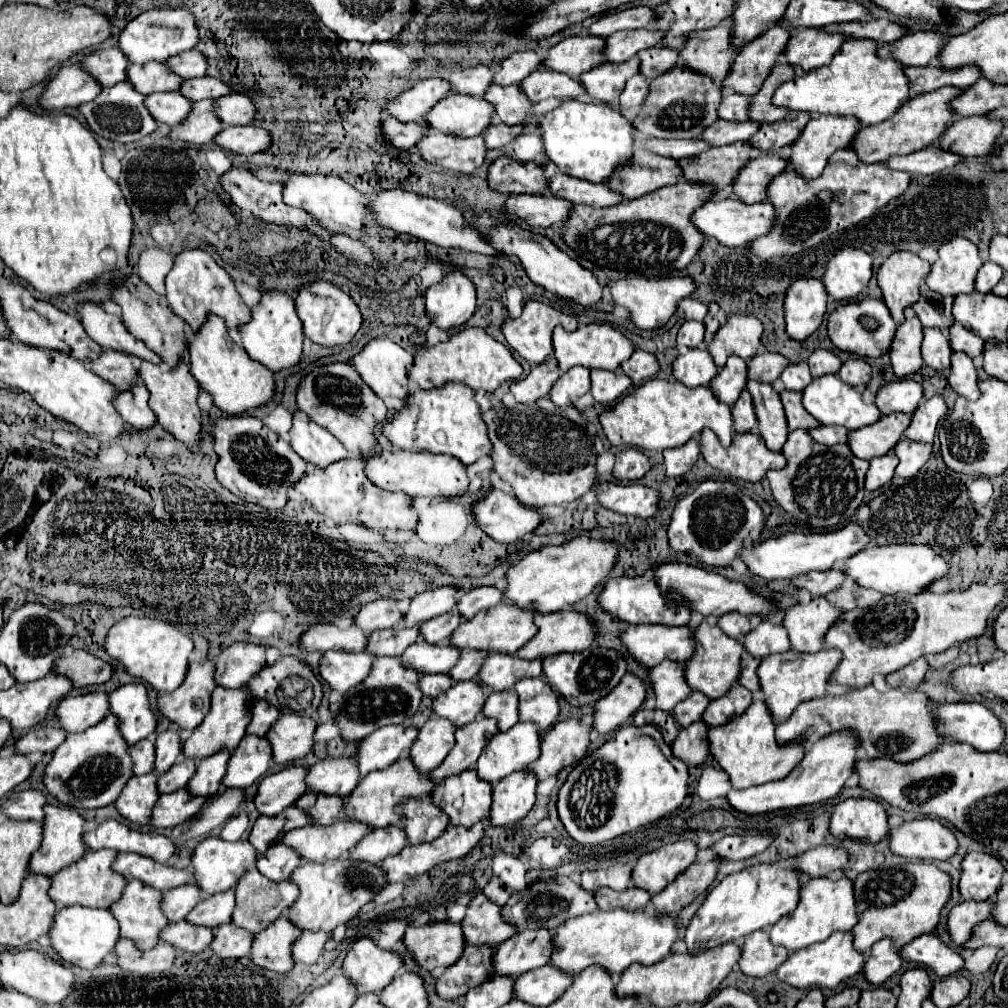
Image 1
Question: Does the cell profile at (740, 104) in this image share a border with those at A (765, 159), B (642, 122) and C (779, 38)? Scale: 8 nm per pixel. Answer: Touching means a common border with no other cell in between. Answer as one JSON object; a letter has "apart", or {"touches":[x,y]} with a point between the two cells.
{"A":"apart","B":{"touches":[719,104]},"C":{"touches":[736,92]}}

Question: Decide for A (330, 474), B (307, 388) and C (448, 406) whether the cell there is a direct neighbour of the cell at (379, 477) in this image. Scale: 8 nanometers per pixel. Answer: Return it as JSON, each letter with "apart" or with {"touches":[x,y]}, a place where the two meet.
{"A":{"touches":[379,486]},"B":{"touches":[373,456]},"C":{"touches":[434,453]}}

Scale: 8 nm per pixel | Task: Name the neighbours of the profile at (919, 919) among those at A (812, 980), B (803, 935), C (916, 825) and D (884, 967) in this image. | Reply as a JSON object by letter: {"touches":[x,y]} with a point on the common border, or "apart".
{"A":{"touches":[854,946]},"B":{"touches":[855,905]},"C":{"touches":[919,859]},"D":{"touches":[880,940]}}

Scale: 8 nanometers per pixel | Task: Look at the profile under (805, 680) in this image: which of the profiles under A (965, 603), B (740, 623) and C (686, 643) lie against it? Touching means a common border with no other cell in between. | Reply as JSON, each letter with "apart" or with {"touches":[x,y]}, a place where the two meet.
{"A":{"touches":[839,661]},"B":"apart","C":"apart"}

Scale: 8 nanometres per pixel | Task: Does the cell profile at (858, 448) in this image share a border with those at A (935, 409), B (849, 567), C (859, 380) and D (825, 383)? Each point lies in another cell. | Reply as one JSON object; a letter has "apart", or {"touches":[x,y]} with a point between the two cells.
{"A":{"touches":[907,427]},"B":"apart","C":"apart","D":{"touches":[867,425]}}

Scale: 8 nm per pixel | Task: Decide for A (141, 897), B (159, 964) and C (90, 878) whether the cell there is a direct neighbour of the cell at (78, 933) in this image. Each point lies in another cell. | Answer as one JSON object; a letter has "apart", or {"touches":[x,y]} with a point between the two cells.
{"A":{"touches":[116,921]},"B":{"touches":[115,944]},"C":{"touches":[83,906]}}

